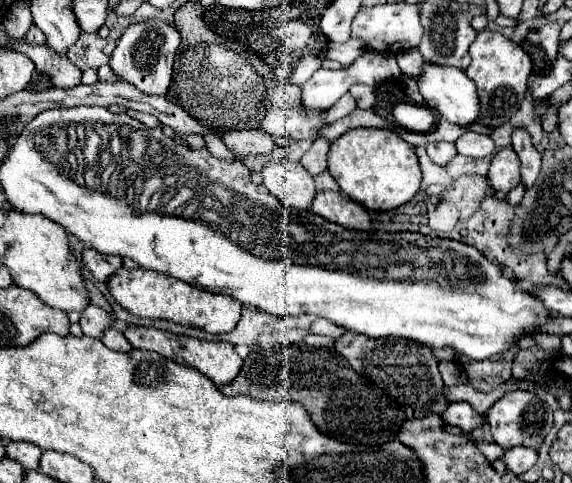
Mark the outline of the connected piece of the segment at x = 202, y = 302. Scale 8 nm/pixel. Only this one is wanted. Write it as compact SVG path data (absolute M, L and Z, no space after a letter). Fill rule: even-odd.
M121 268L107 280L107 288L113 294L115 302L133 316L171 320L177 324L203 328L211 334L231 332L237 326L237 320L241 316L241 304L237 300L233 300L231 296L205 292L197 286L185 284L183 280L165 276L165 274L157 274L157 272L145 270L145 268L137 268L137 270Z

